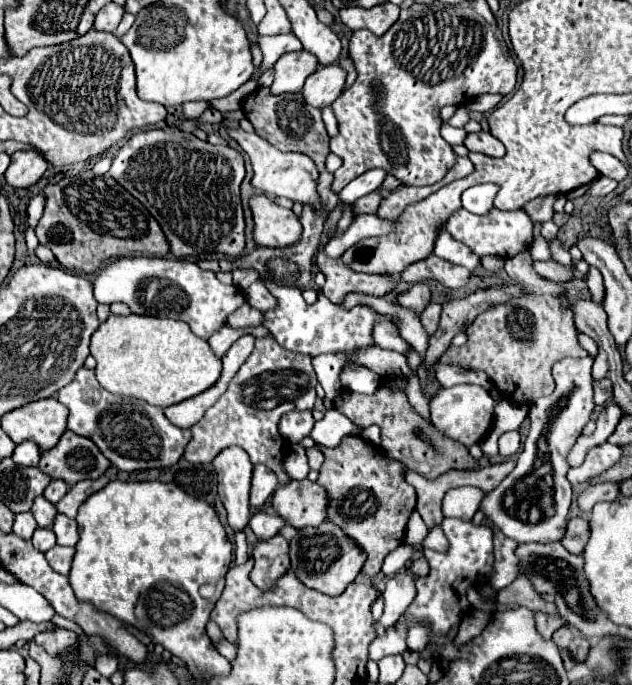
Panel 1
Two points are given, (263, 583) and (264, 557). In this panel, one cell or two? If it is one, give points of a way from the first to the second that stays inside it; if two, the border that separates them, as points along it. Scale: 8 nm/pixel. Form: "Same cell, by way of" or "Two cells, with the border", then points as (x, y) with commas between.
Same cell, by way of (264, 571)

